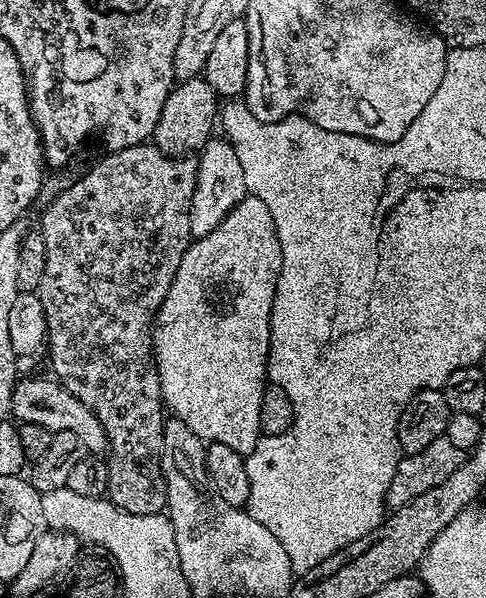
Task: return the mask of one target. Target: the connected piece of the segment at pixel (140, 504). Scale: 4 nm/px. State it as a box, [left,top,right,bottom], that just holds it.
[35,141,197,515]

